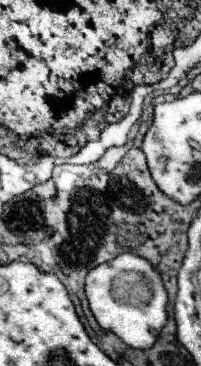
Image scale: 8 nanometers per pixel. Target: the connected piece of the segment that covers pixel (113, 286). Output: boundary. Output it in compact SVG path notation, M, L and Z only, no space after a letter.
M119 254L113 262L93 268L85 280L85 294L99 326L117 334L131 348L151 348L167 322L169 296L161 274L149 260L137 254Z

